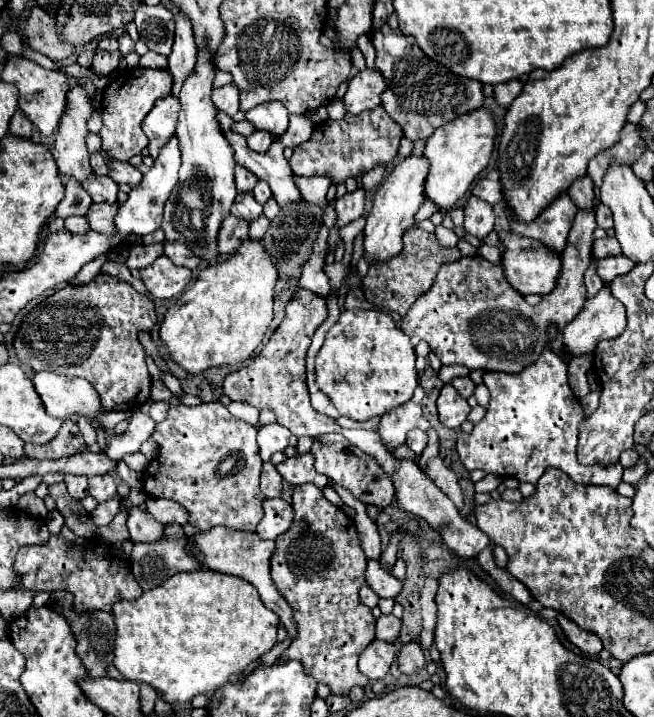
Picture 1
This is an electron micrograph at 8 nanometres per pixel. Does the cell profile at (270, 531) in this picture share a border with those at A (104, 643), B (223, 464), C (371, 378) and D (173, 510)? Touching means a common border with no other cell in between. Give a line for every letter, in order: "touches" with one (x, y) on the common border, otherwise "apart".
A: apart
B: touches (263, 515)
C: apart
D: apart

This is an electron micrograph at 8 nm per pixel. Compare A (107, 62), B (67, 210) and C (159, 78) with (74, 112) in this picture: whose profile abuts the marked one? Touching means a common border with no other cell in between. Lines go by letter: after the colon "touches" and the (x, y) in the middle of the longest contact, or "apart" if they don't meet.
A: apart
B: touches (73, 177)
C: touches (89, 164)

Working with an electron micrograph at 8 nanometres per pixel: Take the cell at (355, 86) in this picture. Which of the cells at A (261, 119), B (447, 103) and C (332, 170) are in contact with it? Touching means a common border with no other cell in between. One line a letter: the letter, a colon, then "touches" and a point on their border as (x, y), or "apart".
A: apart
B: touches (384, 82)
C: touches (363, 110)

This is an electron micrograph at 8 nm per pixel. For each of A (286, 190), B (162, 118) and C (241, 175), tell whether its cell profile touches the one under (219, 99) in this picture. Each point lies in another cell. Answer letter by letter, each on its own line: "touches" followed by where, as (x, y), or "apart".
A: touches (224, 112)
B: apart
C: apart

